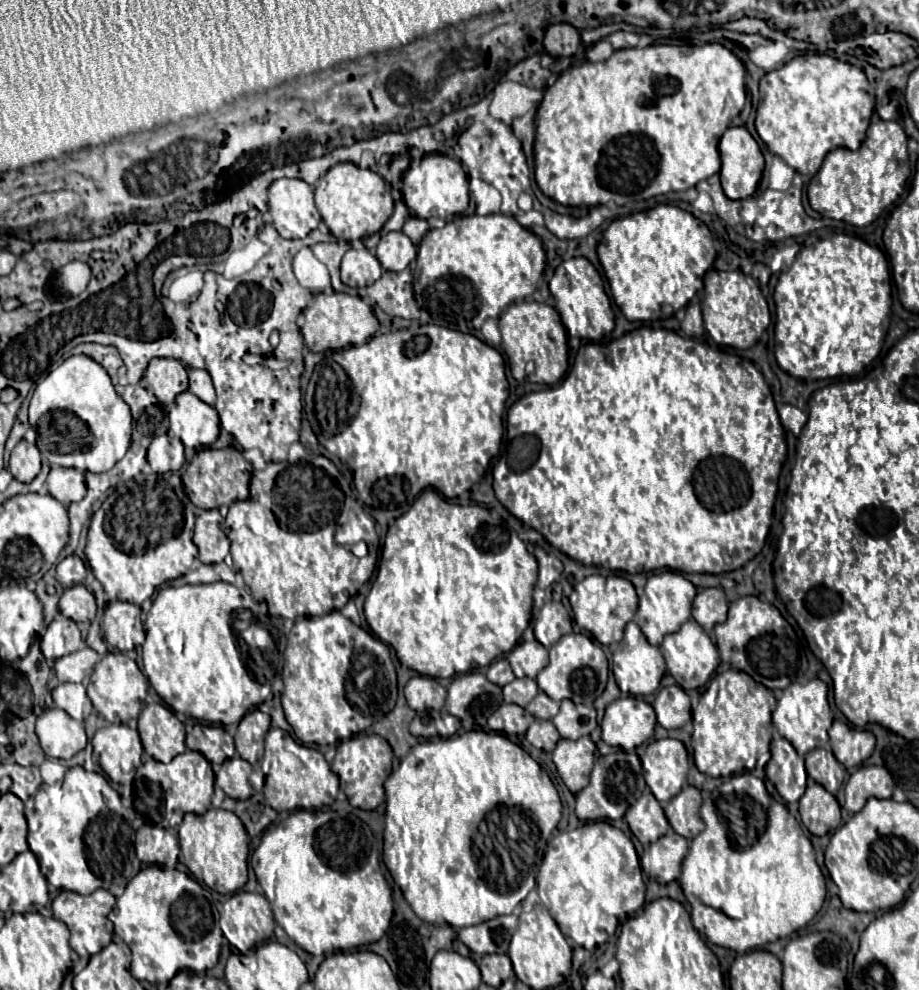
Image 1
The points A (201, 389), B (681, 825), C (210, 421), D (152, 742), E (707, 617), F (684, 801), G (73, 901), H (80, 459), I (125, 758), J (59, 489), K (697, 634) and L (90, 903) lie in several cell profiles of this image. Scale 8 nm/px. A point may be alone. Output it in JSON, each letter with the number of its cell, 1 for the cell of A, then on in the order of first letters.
{"A":1,"B":2,"C":3,"D":4,"E":5,"F":2,"G":6,"H":7,"I":8,"J":9,"K":10,"L":6}

